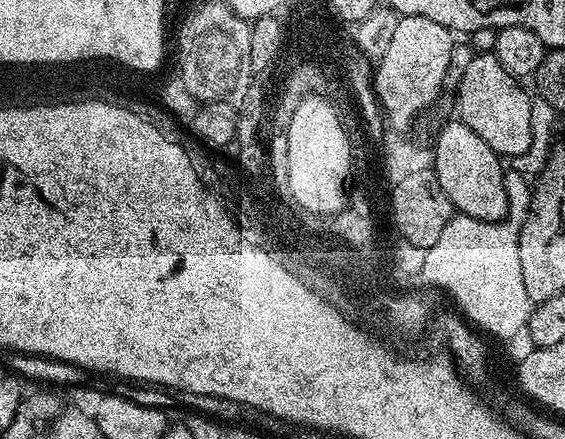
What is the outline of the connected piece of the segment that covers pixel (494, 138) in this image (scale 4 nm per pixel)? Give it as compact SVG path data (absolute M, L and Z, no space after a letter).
M493 52L475 53L472 63L468 63L464 75L456 83L457 116L503 159L524 155L532 143L532 97L522 85L525 84L512 76Z

